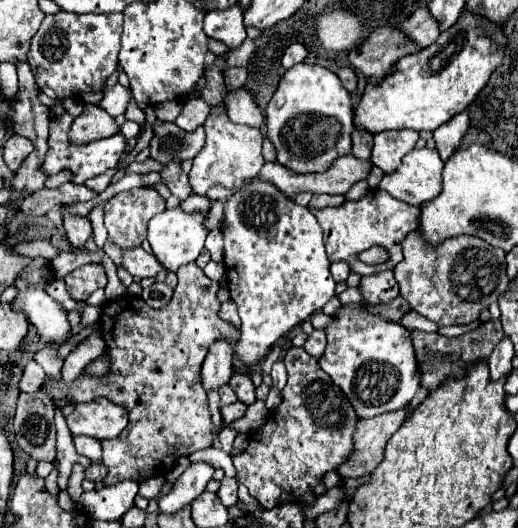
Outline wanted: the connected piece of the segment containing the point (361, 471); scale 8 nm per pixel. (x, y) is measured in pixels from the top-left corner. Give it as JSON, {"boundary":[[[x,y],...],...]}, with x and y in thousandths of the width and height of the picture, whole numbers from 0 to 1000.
{"boundary":[[[763,778],[759,786],[732,786],[720,794],[693,794],[689,797],[689,816],[681,824],[685,850],[662,873],[651,888],[651,900],[670,907],[670,903],[701,903],[712,900],[728,877],[739,869],[743,843],[751,828],[774,809],[782,797],[786,778]]]}

